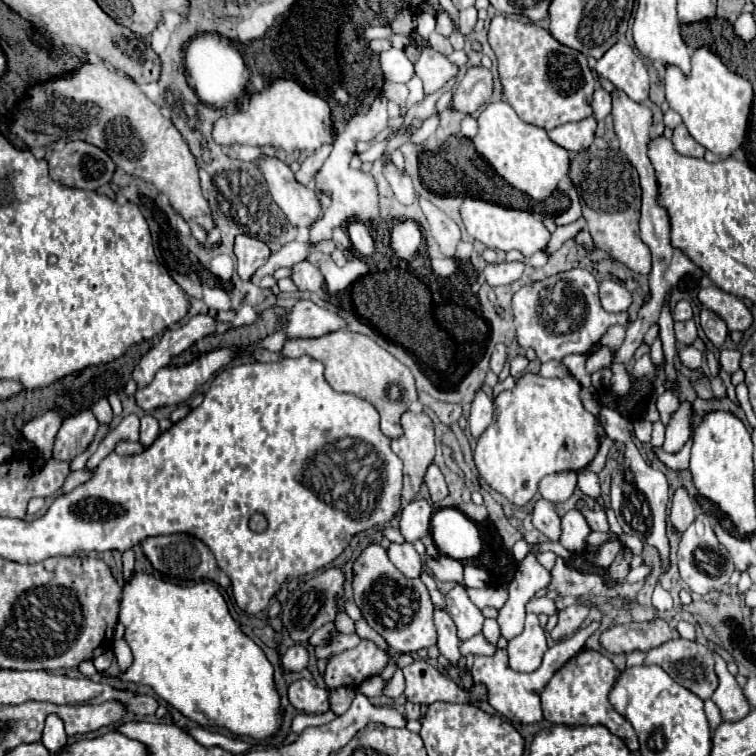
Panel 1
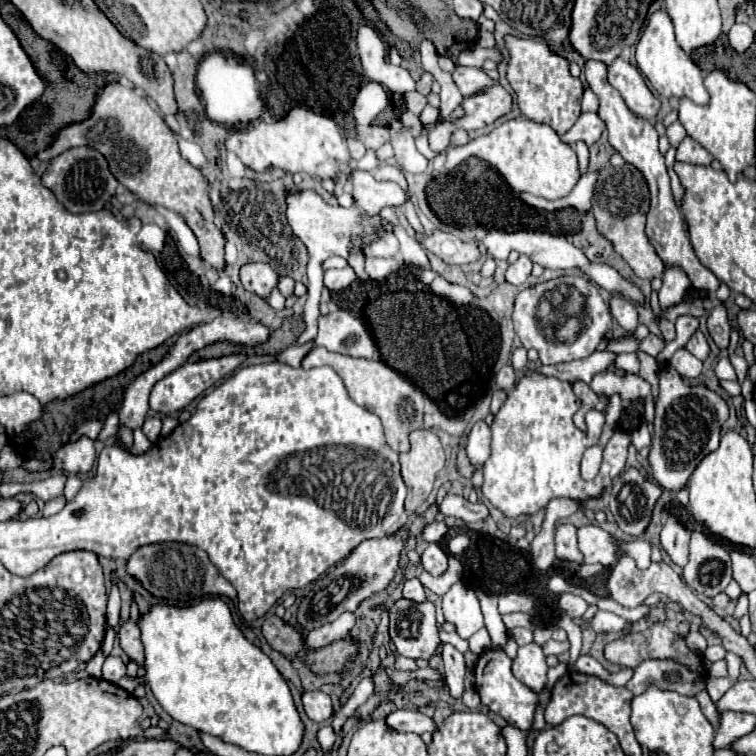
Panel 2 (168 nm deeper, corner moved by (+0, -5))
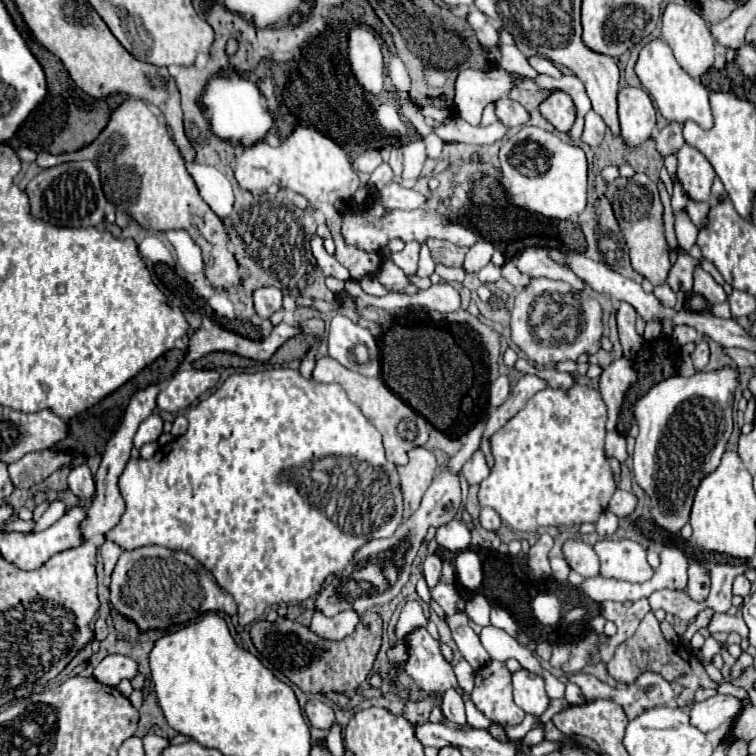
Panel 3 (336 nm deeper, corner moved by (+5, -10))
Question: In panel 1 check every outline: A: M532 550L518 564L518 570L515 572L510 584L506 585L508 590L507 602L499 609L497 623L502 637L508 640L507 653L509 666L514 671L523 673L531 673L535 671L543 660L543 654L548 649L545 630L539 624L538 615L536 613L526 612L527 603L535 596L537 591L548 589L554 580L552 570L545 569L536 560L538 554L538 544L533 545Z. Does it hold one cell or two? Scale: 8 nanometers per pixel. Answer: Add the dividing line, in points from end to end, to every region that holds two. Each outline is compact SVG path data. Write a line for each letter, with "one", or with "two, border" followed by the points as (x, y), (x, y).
A: two, border (527, 613), (522, 630), (515, 636), (507, 639)

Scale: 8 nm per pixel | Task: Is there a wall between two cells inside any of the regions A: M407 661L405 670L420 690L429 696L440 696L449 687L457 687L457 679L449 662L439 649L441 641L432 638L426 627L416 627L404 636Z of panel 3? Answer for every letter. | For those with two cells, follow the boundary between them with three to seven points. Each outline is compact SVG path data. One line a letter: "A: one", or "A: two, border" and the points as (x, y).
A: one

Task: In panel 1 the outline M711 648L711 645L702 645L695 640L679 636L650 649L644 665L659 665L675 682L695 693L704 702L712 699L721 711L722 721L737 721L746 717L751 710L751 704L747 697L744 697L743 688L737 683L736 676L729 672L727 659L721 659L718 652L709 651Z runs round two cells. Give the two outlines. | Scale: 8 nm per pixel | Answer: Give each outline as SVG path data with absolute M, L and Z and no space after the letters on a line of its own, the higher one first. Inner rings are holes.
M679 636L677 639L670 639L663 645L650 649L647 652L644 665L659 665L675 682L683 686L684 689L689 689L691 693L695 693L697 697L705 702L705 700L711 699L719 685L715 672L715 651L709 651L711 648L711 645L702 645L695 640Z
M715 652L714 658L719 685L711 699L721 711L722 721L742 719L751 710L751 704L744 697L743 688L737 683L736 676L729 672L727 659L721 659L718 652Z

